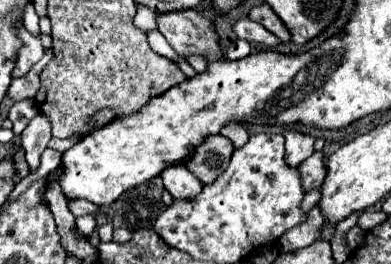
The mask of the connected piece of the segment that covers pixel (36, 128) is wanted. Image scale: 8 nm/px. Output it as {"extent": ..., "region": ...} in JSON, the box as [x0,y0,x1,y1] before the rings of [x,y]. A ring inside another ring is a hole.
{"extent":[20,111,52,173],"region":[[[38,111],[36,117],[28,123],[28,127],[22,131],[20,139],[22,139],[22,147],[26,149],[26,163],[30,167],[30,173],[34,173],[40,167],[42,151],[46,149],[48,141],[52,139],[50,123],[48,123],[46,115],[40,115],[40,111]]]}

